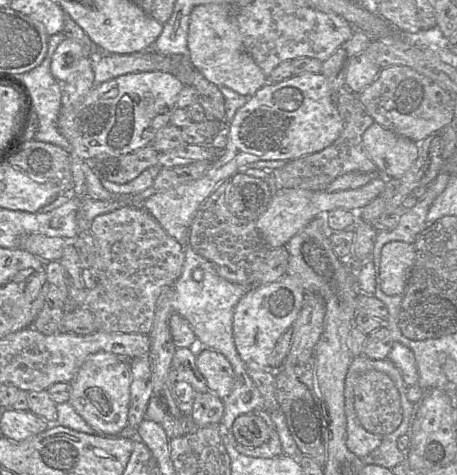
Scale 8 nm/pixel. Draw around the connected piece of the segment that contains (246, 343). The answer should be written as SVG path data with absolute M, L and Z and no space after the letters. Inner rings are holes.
M291 277L248 289L233 314L233 339L236 350L249 369L269 369L268 358L282 334L292 327L298 316L305 293Z

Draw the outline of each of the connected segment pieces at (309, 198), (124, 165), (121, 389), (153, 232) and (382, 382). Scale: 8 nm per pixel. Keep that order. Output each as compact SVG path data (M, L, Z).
M377 177L368 184L354 190L337 192L310 191L304 188L284 188L273 192L269 205L265 212L257 218L256 226L263 239L271 249L284 247L285 244L309 222L317 217L324 217L325 214L336 209L358 211L370 204L380 196L385 188L387 177Z
M147 145L128 154L99 156L86 161L101 181L125 184L137 178L146 169L156 168L158 154L152 145Z
M99 352L91 355L71 382L69 402L99 435L116 437L128 426L132 375L126 359Z
M125 205L97 216L91 222L91 232L104 263L104 281L94 289L86 291L86 298L80 307L93 314L99 332L149 335L160 294L164 289L172 287L181 275L185 261L184 246L171 237L140 205Z
M383 372L362 374L354 387L354 408L363 428L376 435L395 431L403 420L400 394Z

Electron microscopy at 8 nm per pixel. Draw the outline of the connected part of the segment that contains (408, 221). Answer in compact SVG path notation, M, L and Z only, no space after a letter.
M425 198L418 199L417 204L413 208L399 216L399 222L395 229L378 232L371 253L371 259L376 269L376 277L378 275L380 254L383 246L394 241L413 245L418 235L428 227L426 218L433 201Z

